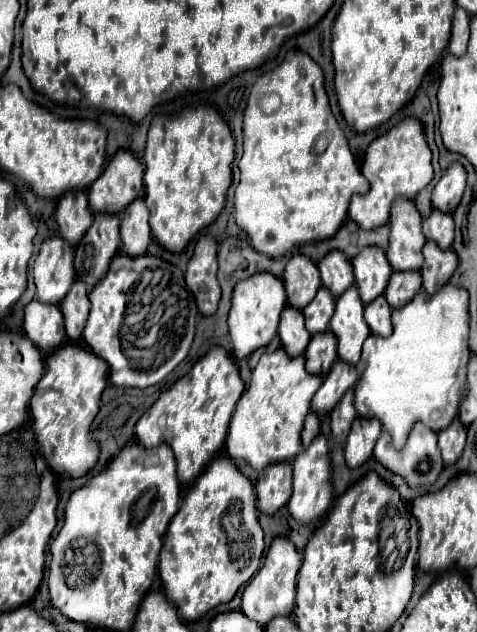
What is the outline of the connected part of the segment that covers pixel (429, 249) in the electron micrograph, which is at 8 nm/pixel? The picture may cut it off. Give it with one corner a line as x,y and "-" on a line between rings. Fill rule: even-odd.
428,240
424,244
424,266
420,270
422,290
426,290
428,294
440,290
440,286
444,286
450,280
456,266
458,266
458,258
450,248
442,250
436,246
436,242

